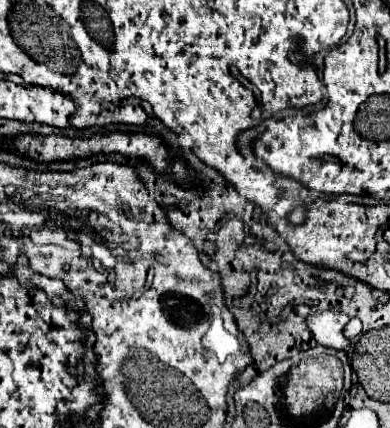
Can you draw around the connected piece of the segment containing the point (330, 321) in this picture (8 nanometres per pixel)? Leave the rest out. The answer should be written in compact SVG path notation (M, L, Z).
M324 311L324 313L314 313L308 317L308 327L316 339L318 345L332 347L332 349L346 349L350 345L350 339L342 335L344 325L348 323L348 315L344 313L334 313L334 311Z

